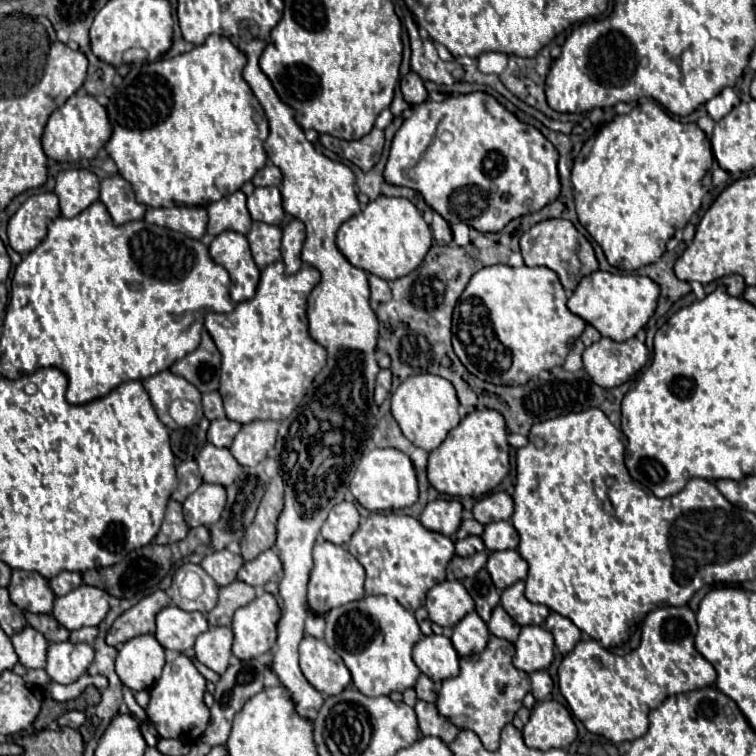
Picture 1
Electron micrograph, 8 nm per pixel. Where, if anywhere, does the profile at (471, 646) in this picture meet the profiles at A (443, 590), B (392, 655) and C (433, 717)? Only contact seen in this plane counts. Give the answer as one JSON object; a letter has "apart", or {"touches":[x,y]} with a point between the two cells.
{"A":{"touches":[461,619]},"B":"apart","C":"apart"}

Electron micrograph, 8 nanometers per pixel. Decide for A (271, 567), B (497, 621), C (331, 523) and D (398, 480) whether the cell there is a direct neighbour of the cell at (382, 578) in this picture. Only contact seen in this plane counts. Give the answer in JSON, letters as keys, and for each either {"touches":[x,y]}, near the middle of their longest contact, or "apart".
{"A":"apart","B":"apart","C":{"touches":[354,532]},"D":{"touches":[386,511]}}

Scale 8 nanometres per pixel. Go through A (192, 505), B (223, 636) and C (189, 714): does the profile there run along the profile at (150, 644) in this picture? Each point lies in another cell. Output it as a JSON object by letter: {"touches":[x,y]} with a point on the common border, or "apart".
{"A":"apart","B":"apart","C":{"touches":[159,677]}}

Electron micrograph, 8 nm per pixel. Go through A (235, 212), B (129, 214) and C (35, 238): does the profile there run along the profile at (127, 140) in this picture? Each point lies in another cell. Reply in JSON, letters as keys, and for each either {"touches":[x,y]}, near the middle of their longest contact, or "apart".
{"A":{"touches":[223,197]},"B":{"touches":[132,189]},"C":"apart"}

